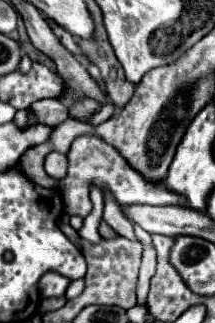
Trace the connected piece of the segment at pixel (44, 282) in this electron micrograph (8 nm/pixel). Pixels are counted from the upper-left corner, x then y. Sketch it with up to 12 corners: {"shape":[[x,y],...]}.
{"shape":[[54,271],[40,277],[42,297],[62,297],[70,279]]}

